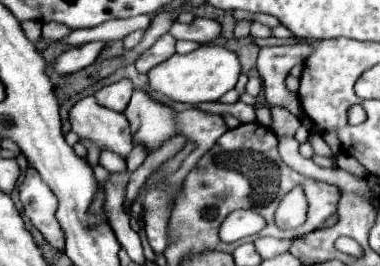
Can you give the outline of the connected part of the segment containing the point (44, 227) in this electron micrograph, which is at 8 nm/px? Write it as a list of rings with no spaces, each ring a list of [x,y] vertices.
[[[28,168],[26,178],[20,186],[20,200],[24,204],[24,212],[30,218],[30,222],[46,236],[46,240],[56,250],[64,250],[64,236],[54,218],[58,202],[54,200],[50,188],[42,184],[40,176],[32,168]]]

